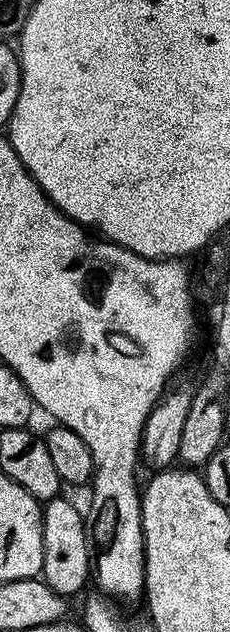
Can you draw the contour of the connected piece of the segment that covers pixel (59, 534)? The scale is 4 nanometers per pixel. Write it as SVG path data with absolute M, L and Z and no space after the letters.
M66 497L48 500L41 513L43 525L43 565L40 578L62 597L70 597L76 591L86 590L85 582L91 579L91 548L86 535L86 520L82 512Z

